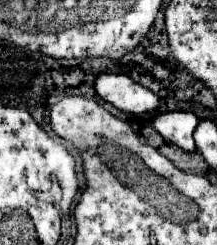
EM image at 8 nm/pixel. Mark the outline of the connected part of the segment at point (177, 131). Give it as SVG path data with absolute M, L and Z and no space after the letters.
M163 113L153 119L153 127L157 129L159 135L163 135L167 141L179 145L187 153L195 153L195 141L193 141L193 131L199 125L199 117L193 113Z

